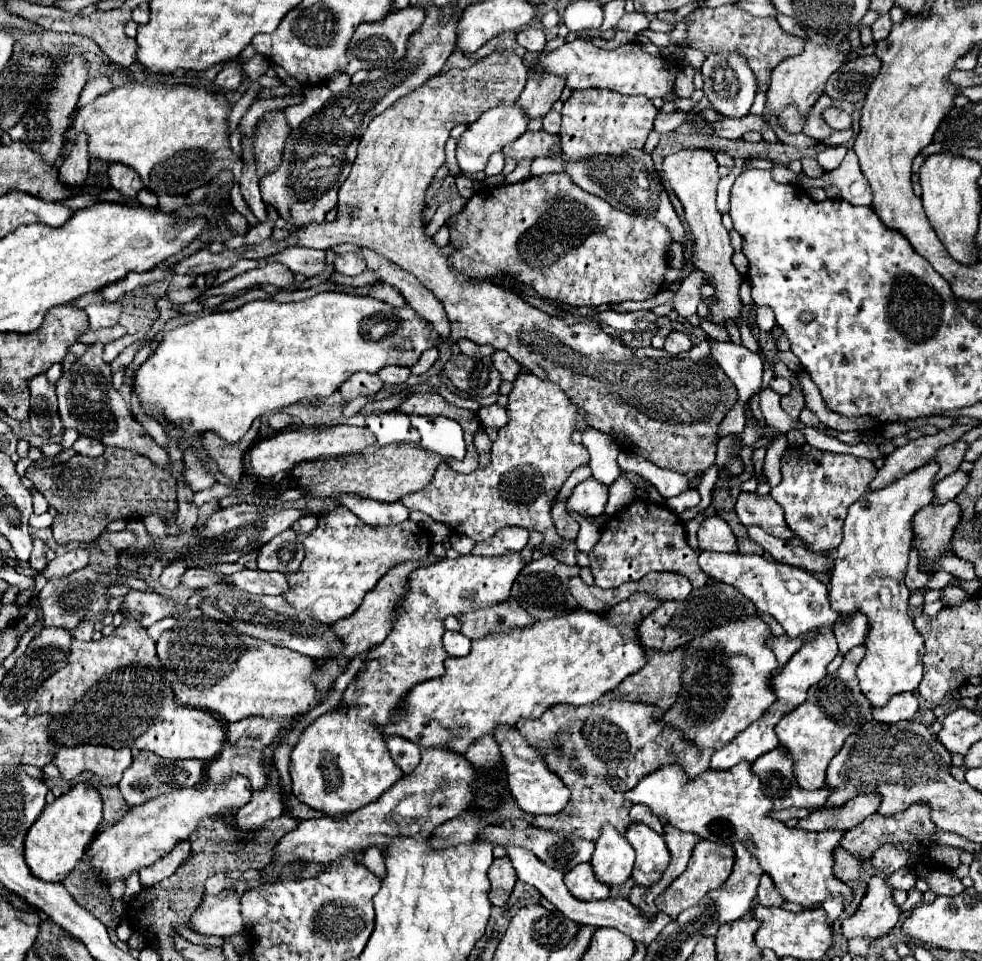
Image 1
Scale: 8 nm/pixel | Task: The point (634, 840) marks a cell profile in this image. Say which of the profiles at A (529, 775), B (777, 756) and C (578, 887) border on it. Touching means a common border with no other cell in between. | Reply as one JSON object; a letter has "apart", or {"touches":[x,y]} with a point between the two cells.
{"A":"apart","B":"apart","C":"apart"}

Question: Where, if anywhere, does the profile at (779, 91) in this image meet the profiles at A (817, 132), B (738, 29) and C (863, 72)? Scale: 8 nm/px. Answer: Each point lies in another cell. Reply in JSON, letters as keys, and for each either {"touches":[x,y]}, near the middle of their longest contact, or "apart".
{"A":{"touches":[813,104]},"B":{"touches":[782,61]},"C":{"touches":[830,75]}}

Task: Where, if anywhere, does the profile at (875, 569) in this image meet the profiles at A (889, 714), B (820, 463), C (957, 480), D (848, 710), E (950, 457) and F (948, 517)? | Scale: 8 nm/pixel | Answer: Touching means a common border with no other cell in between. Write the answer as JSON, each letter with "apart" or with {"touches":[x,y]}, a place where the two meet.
{"A":{"touches":[892,697]},"B":{"touches":[845,518]},"C":{"touches":[933,493]},"D":{"touches":[858,679]},"E":{"touches":[936,471]},"F":{"touches":[911,523]}}

